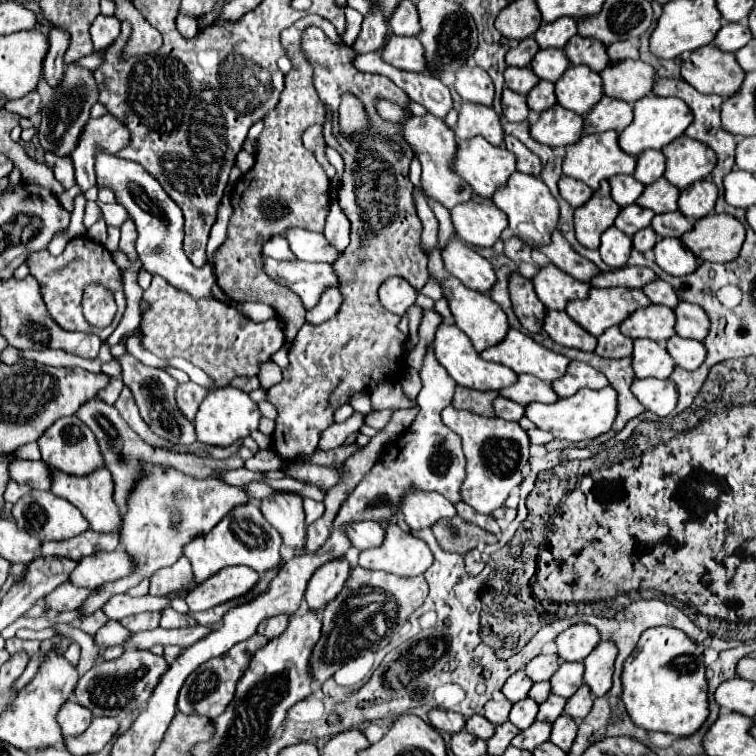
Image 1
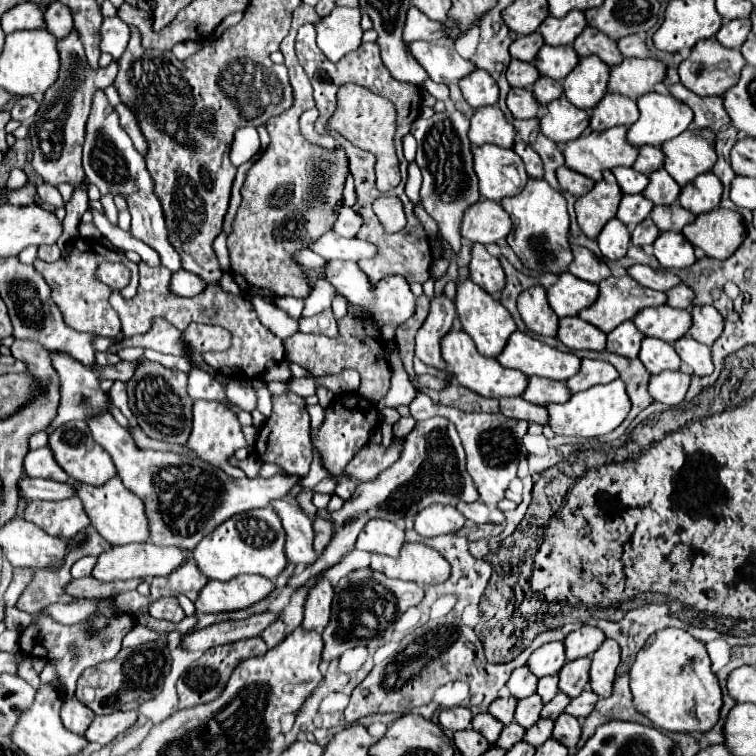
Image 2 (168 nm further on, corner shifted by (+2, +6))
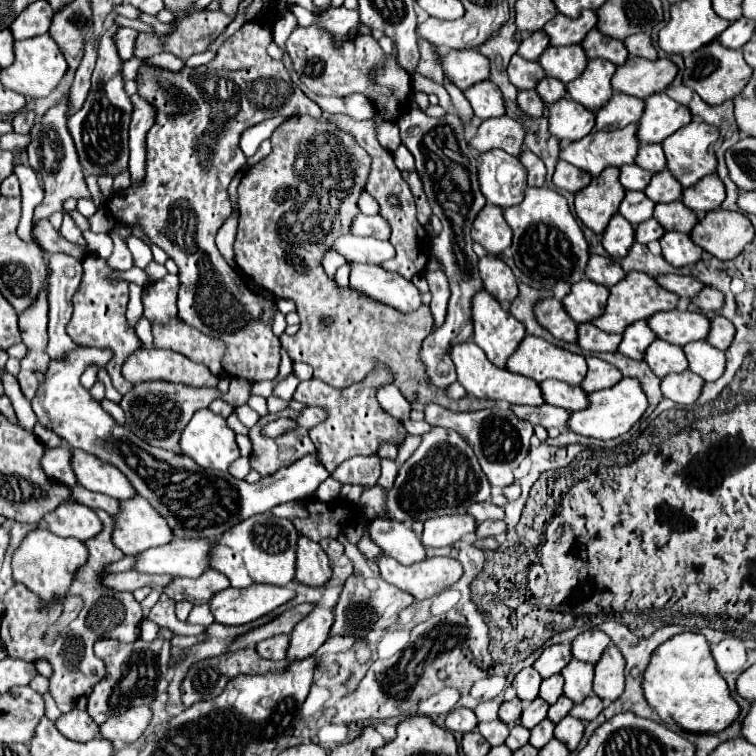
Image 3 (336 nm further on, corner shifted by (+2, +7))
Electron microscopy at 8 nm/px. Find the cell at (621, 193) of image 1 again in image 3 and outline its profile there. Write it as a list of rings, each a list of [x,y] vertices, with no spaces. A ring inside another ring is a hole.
[[[628,164],[628,166],[620,168],[620,184],[626,190],[644,190],[648,186],[650,178],[652,178],[652,174],[642,170],[636,164]]]

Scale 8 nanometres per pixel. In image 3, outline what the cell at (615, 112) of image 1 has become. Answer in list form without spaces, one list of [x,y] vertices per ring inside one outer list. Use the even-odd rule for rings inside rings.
[[[614,94],[606,106],[596,112],[596,128],[598,130],[616,130],[624,128],[632,122],[638,122],[644,112],[644,102],[628,96],[628,94]]]

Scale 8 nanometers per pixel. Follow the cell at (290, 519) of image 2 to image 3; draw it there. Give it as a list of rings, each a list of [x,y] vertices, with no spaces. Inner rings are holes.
[[[300,534],[296,550],[296,580],[310,586],[322,586],[328,582],[330,574],[332,570],[326,552],[320,548],[320,544]]]

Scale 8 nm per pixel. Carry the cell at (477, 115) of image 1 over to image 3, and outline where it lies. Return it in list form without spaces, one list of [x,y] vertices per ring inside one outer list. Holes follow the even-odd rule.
[[[510,116],[484,120],[476,134],[470,138],[470,146],[478,152],[486,152],[492,148],[502,148],[512,156],[520,156],[524,142],[522,124]]]

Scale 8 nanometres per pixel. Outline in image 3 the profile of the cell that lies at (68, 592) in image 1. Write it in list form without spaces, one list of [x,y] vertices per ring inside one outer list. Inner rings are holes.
[[[124,572],[124,574],[108,574],[102,578],[102,586],[118,592],[134,592],[136,588],[150,586],[150,588],[164,588],[172,576],[158,576],[158,574],[140,574],[140,572]]]

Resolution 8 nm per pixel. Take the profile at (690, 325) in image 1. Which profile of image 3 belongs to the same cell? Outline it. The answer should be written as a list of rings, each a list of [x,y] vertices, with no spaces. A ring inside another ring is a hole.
[[[712,316],[710,318],[710,334],[708,334],[708,342],[712,344],[712,346],[716,346],[718,350],[726,350],[728,346],[730,346],[730,342],[732,342],[732,338],[734,338],[734,326],[730,324],[730,320],[728,318],[724,318],[724,316]]]

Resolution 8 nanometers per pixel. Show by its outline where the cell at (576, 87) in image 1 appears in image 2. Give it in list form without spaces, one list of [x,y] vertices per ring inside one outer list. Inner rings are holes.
[[[584,57],[562,81],[566,99],[580,109],[594,109],[608,93],[610,67],[598,57]]]

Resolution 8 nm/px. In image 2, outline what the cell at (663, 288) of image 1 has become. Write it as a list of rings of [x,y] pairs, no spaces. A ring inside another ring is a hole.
[[[684,283],[674,287],[674,291],[668,291],[666,295],[668,295],[668,303],[678,309],[690,309],[694,303],[694,291]]]

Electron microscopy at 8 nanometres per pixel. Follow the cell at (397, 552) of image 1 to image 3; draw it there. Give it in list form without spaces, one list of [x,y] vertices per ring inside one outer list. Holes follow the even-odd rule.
[[[380,556],[378,568],[380,576],[386,582],[410,592],[418,600],[426,600],[440,594],[442,590],[458,582],[458,578],[462,576],[460,562],[446,556],[424,558],[422,562],[410,566],[402,566],[390,556]]]

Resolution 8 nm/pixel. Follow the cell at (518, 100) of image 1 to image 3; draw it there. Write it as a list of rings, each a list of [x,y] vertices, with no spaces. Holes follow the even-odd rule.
[[[520,90],[516,100],[518,100],[518,106],[524,114],[528,114],[532,118],[540,118],[544,114],[544,102],[540,100],[536,90]]]

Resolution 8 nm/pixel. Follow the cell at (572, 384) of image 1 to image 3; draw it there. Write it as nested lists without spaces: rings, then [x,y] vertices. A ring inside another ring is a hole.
[[[586,358],[588,362],[588,374],[586,378],[582,380],[580,388],[590,394],[590,392],[596,392],[596,390],[604,390],[604,388],[610,388],[614,384],[618,384],[622,380],[622,374],[616,366],[600,360],[600,358]]]

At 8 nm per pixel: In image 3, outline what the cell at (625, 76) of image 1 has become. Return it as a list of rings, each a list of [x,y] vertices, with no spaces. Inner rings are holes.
[[[628,56],[626,62],[616,68],[612,88],[616,92],[626,92],[644,100],[654,92],[662,92],[674,80],[676,72],[676,64],[668,58],[646,60],[638,56]]]

